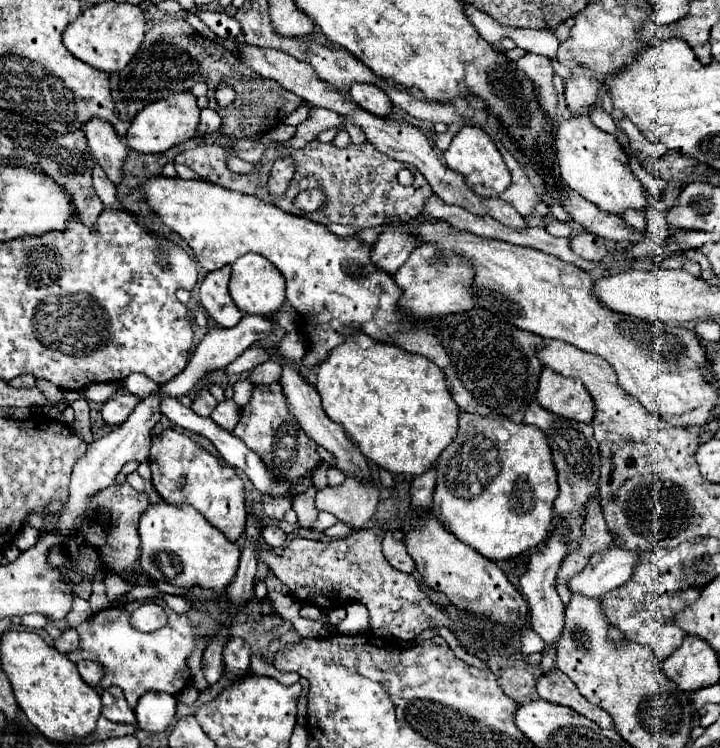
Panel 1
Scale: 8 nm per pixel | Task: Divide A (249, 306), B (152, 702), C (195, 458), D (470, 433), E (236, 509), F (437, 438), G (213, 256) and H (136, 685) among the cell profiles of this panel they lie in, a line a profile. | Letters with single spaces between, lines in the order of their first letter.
A
B
C E
D
F
G
H

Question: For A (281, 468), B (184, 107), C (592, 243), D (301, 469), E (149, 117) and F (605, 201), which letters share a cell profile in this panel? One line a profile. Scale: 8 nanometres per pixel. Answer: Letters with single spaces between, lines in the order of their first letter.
A D
B E
C
F

